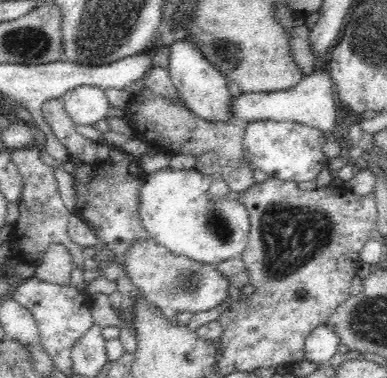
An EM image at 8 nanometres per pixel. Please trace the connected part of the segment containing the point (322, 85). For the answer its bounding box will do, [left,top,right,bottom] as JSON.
[230,67,338,136]

